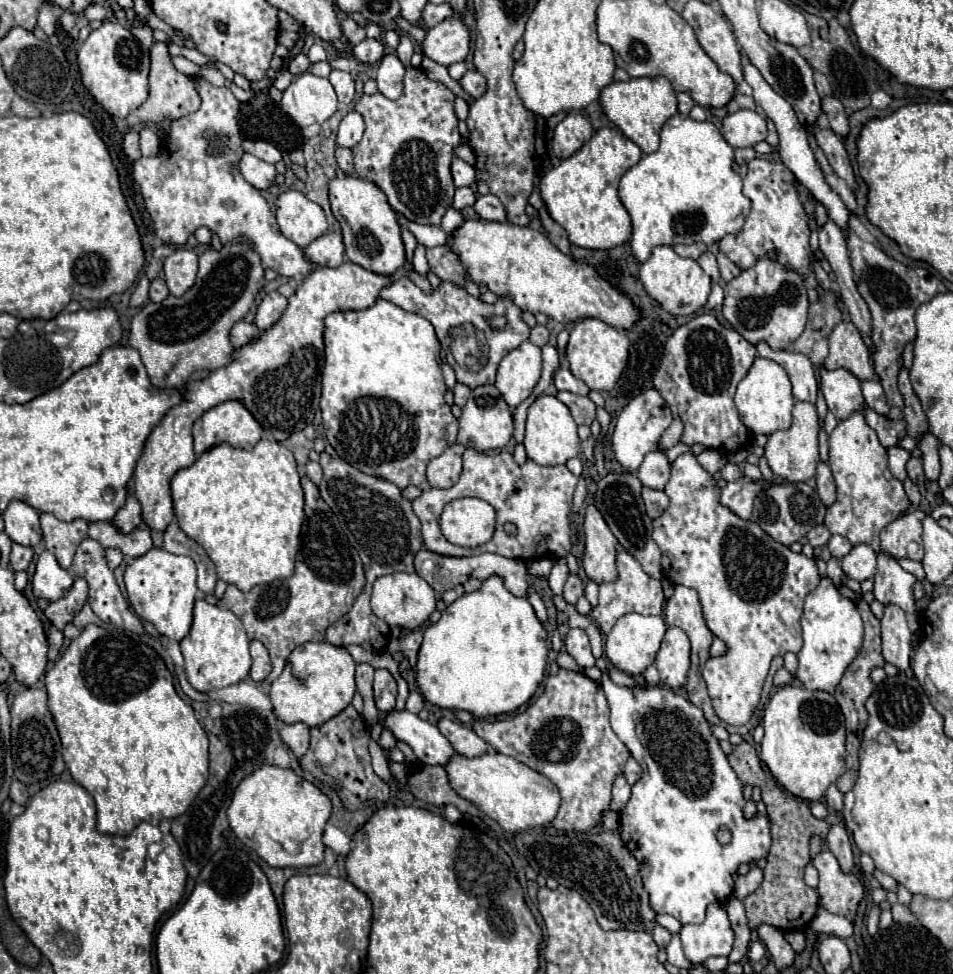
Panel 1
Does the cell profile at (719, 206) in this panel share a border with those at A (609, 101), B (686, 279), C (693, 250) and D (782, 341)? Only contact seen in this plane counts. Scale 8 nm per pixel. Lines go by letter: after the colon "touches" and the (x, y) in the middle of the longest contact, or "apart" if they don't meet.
A: touches (660, 133)
B: touches (652, 251)
C: touches (691, 242)
D: apart

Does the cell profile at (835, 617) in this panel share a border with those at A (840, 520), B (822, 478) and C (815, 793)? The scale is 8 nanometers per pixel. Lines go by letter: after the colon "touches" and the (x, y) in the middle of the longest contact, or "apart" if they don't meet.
A: apart
B: apart
C: touches (814, 690)

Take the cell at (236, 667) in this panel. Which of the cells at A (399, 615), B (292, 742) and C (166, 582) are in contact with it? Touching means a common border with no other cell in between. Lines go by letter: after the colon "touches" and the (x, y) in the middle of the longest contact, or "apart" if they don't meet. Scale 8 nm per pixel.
A: apart
B: apart
C: touches (192, 618)

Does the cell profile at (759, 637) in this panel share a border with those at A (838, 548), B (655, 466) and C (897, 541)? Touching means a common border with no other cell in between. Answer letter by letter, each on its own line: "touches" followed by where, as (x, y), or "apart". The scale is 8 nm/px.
A: apart
B: touches (669, 477)
C: apart

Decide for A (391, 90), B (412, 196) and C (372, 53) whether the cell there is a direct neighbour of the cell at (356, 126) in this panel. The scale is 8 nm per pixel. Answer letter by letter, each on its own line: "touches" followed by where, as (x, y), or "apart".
A: apart
B: touches (364, 126)
C: apart

